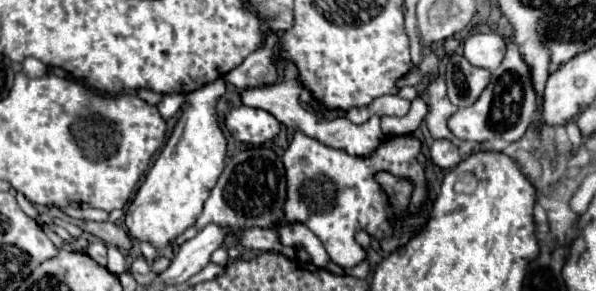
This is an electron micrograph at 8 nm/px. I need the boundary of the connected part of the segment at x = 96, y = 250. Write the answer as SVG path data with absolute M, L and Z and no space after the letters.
M89 240L89 246L87 246L87 254L97 260L101 266L107 264L107 254L105 254L105 244L101 240Z

